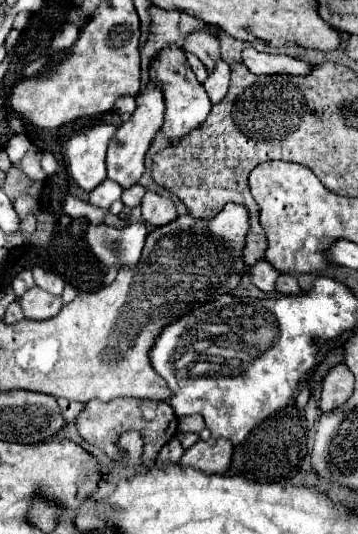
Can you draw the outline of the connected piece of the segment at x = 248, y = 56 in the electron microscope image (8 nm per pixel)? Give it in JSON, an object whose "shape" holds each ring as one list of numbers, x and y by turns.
{"shape":[[244,49,242,61,254,75,296,75,306,77,312,71,312,65,304,59,290,57,290,55,272,55,272,53,260,53,256,49]]}

